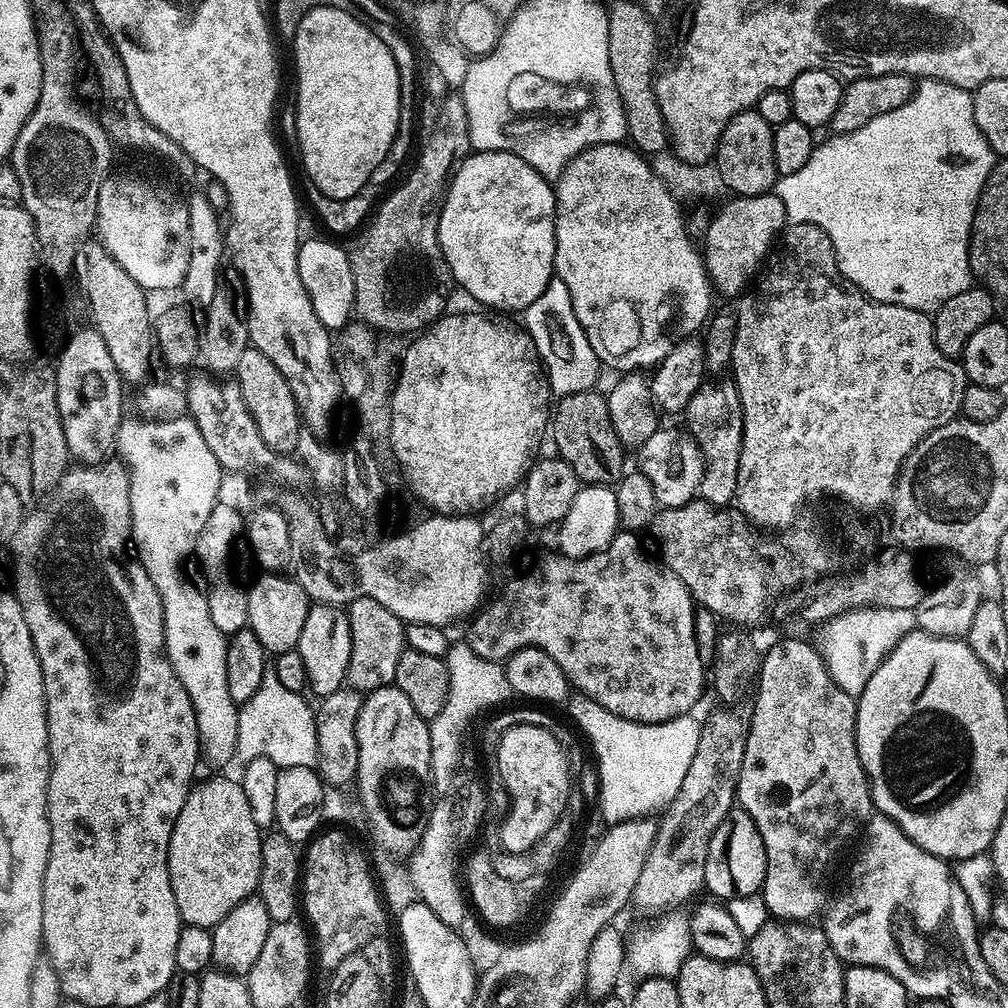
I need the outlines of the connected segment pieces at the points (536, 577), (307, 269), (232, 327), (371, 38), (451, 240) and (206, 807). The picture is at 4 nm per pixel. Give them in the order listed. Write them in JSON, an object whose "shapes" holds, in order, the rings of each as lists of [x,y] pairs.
{"shapes":[[[[620,530],[608,546],[600,552],[590,554],[588,557],[574,558],[563,554],[542,557],[529,572],[524,572],[521,576],[516,576],[513,580],[506,581],[504,589],[492,601],[489,599],[471,617],[472,629],[469,630],[468,636],[466,636],[466,642],[471,645],[479,656],[497,662],[507,661],[512,653],[517,652],[520,648],[528,648],[529,646],[540,648],[546,654],[550,654],[550,658],[554,658],[554,662],[558,662],[562,674],[579,695],[588,696],[594,702],[598,702],[598,706],[610,710],[610,714],[618,714],[627,720],[653,726],[664,726],[669,722],[676,722],[672,720],[686,715],[699,702],[700,695],[704,692],[706,665],[698,656],[698,645],[695,641],[694,601],[686,590],[686,586],[682,586],[682,582],[673,572],[665,570],[659,559],[653,558],[651,560],[644,553],[644,548],[640,545],[638,536],[635,531]]],[[[324,238],[303,239],[296,253],[298,274],[306,292],[310,294],[318,320],[329,331],[339,331],[353,315],[356,301],[352,264],[349,253]]],[[[222,264],[216,272],[214,295],[205,309],[206,322],[202,324],[199,337],[198,360],[207,371],[216,374],[235,371],[239,359],[251,343],[247,308],[243,276],[231,264]]],[[[322,5],[314,8],[302,18],[297,27],[296,36],[290,41],[292,52],[296,55],[296,140],[300,143],[300,156],[304,159],[304,172],[312,179],[311,187],[330,198],[344,199],[358,194],[363,188],[369,187],[374,170],[378,170],[378,162],[386,158],[396,133],[400,131],[400,83],[398,82],[398,66],[394,62],[394,54],[378,38],[375,27],[363,24],[361,17],[352,10],[338,10],[333,6]]],[[[477,152],[469,154],[452,176],[452,182],[448,185],[448,194],[444,198],[440,225],[438,226],[438,242],[442,246],[442,254],[448,252],[554,252],[556,249],[556,194],[553,185],[545,180],[534,166],[522,162],[509,152]]],[[[216,776],[205,784],[197,783],[193,787],[182,806],[182,814],[178,814],[178,822],[174,822],[174,834],[170,834],[168,851],[170,886],[174,890],[174,902],[178,902],[180,919],[185,925],[193,924],[199,928],[211,929],[222,922],[222,918],[226,918],[226,914],[230,914],[230,910],[234,910],[238,902],[247,900],[259,889],[261,839],[262,829],[254,822],[254,814],[250,814],[250,802],[239,779]]]]}

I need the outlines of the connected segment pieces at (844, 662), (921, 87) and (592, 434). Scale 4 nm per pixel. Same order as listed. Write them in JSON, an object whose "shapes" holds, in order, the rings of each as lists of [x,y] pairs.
{"shapes":[[[[855,607],[838,614],[831,632],[822,638],[820,653],[824,665],[837,686],[851,696],[859,697],[866,683],[894,646],[915,625],[915,613],[890,610],[889,607]]],[[[921,79],[916,86],[916,92],[906,102],[906,106],[898,106],[898,110],[890,110],[890,114],[882,114],[874,118],[874,122],[866,122],[853,132],[841,132],[829,135],[825,144],[817,143],[810,154],[810,162],[798,170],[798,174],[780,176],[774,189],[784,207],[784,215],[794,224],[816,224],[830,238],[836,251],[838,270],[854,286],[864,291],[877,304],[893,304],[906,306],[910,310],[918,310],[935,314],[942,305],[950,302],[954,294],[962,294],[962,290],[973,287],[972,271],[968,261],[968,239],[972,237],[972,223],[978,206],[978,198],[982,194],[982,186],[986,186],[986,178],[997,162],[997,155],[992,151],[986,138],[982,138],[982,130],[978,130],[978,122],[974,122],[974,102],[972,92],[967,88],[959,88],[938,80]]],[[[600,390],[579,392],[559,397],[557,404],[550,420],[550,440],[560,451],[559,459],[565,460],[585,485],[618,485],[626,473],[626,449],[612,425],[607,395]]]]}

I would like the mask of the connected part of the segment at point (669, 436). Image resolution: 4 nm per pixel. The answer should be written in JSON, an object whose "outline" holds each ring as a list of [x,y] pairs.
{"outline":[[[662,426],[637,449],[638,470],[643,473],[655,492],[661,507],[673,508],[685,505],[698,493],[704,476],[704,456],[690,432],[685,429]]]}

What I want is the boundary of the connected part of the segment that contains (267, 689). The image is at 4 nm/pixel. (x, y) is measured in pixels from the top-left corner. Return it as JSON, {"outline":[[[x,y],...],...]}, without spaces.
{"outline":[[[275,670],[264,673],[262,682],[248,694],[248,701],[238,708],[238,742],[232,755],[232,764],[243,770],[254,758],[270,758],[279,769],[290,766],[315,765],[317,730],[315,711],[301,693],[286,690],[278,682]]]}

